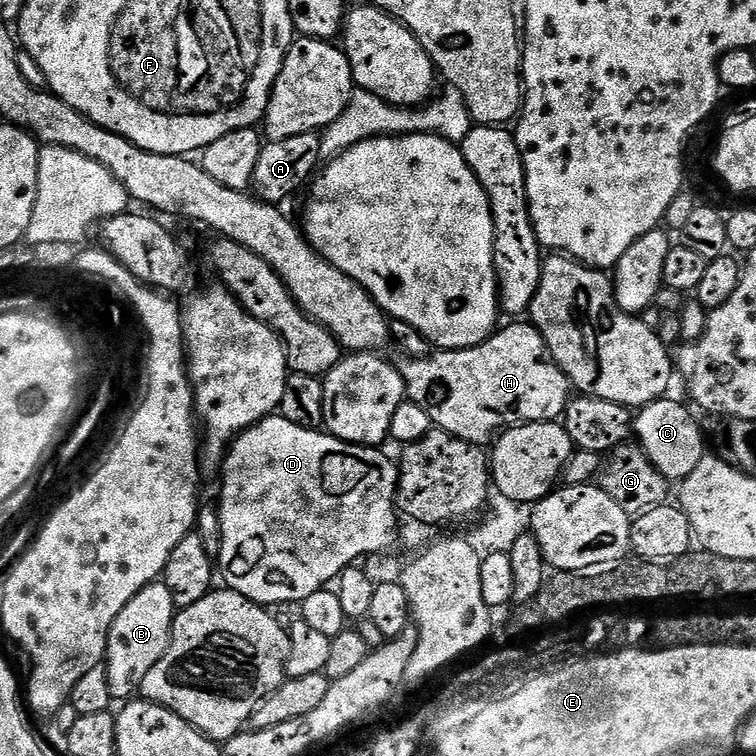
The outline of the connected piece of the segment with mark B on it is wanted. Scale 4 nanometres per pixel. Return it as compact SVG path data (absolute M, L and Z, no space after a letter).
M162 582L148 584L126 606L122 606L122 614L114 618L114 626L108 635L108 651L106 667L110 694L113 701L124 702L137 695L140 683L154 670L158 658L166 654L172 643L172 623L177 614L176 603L172 591Z

